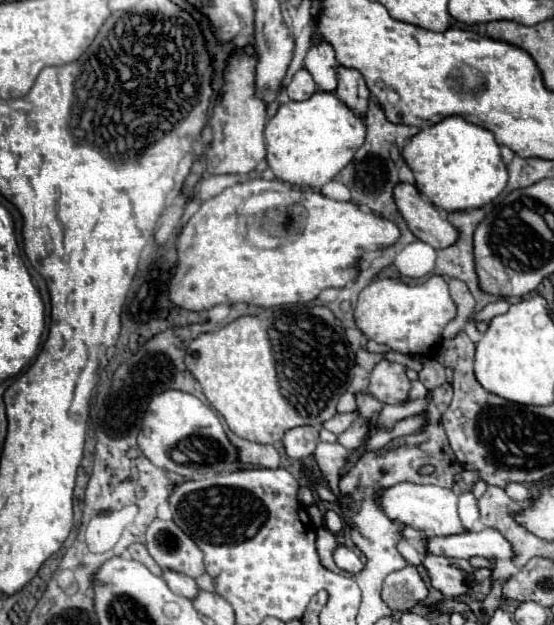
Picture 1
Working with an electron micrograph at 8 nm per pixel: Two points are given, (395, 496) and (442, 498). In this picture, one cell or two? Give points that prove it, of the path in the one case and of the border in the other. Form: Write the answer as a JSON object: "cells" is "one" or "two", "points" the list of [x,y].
{"cells":"one","points":[[413,502]]}

